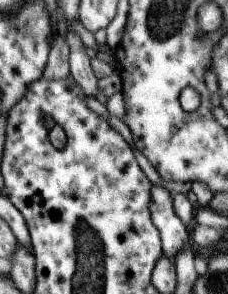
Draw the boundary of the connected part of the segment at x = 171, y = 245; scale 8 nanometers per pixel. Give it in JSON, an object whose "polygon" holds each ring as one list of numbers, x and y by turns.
{"polygon":[[160,185,150,186,149,217,159,233,162,254,170,261,173,261,180,248,191,245,189,228,182,224,172,210,172,195]]}

